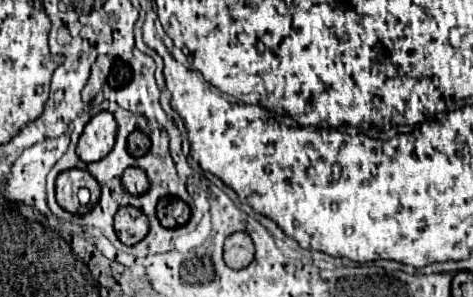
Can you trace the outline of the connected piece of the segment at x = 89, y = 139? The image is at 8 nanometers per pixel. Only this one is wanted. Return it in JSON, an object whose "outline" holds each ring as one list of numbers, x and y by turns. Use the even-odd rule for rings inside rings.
{"outline":[[102,111,98,115,94,115,90,119,90,123,84,127,84,133,80,135,76,153,82,161,92,163,98,159,104,159,112,147,114,147,114,139,116,139,116,119,112,113]]}

